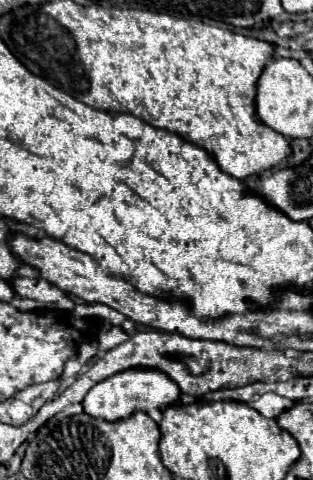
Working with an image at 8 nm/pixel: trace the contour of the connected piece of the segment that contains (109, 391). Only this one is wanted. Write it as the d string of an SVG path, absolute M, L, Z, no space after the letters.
M120 371L120 375L112 375L100 383L96 383L96 387L92 387L88 391L88 395L82 401L82 409L84 413L88 413L94 419L102 419L102 421L120 421L130 417L136 411L144 411L148 413L150 409L166 409L168 405L172 405L174 401L178 401L180 391L178 387L164 375L160 375L158 371Z

